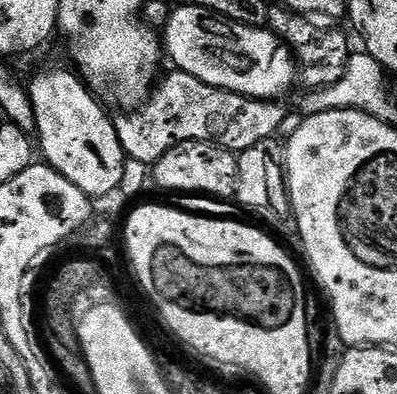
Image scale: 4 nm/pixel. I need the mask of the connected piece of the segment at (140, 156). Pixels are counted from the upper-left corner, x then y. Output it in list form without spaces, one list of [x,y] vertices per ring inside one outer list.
[[[177,69],[171,72],[171,75],[163,74],[157,80],[149,99],[141,107],[127,110],[122,116],[117,116],[113,120],[127,160],[135,159],[138,163],[153,165],[156,161],[160,161],[160,157],[164,157],[164,153],[168,153],[168,149],[184,141],[208,141],[237,153],[244,149],[252,149],[252,145],[260,145],[260,141],[265,139],[275,138],[279,134],[277,131],[286,123],[286,107],[282,101],[253,99],[247,95],[213,87]]]

